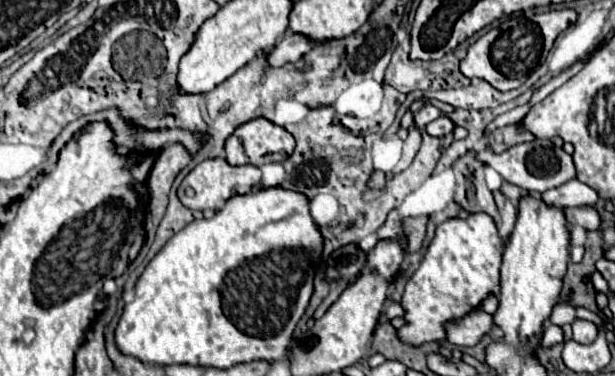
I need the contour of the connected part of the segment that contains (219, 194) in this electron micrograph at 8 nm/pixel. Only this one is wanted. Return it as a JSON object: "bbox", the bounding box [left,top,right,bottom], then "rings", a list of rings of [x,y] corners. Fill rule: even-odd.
{"bbox":[178,157,260,211],"rings":[[[214,157],[214,159],[204,159],[202,163],[198,163],[190,173],[188,177],[184,177],[180,189],[178,189],[178,199],[182,205],[186,205],[188,209],[212,209],[212,211],[218,211],[226,205],[226,201],[234,195],[244,195],[244,193],[250,193],[252,189],[256,189],[260,185],[260,171],[252,165],[244,165],[244,167],[232,167],[226,163],[226,159],[222,157]],[[190,185],[191,191],[196,191],[194,197],[186,197],[184,195],[184,189]]]}

